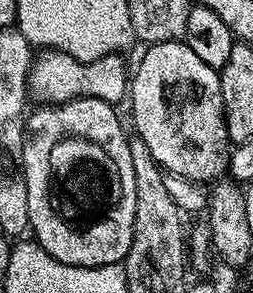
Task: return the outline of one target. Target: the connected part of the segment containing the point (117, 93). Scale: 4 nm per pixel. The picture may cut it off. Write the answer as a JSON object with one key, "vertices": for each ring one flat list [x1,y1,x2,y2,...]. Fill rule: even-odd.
{"vertices":[[43,49,30,65,28,94,38,104,63,104,73,98,99,98,111,104,125,99,128,94,128,70,121,53,109,54,100,60,92,60,81,67,82,74,74,74,76,63,73,58,58,50]]}

